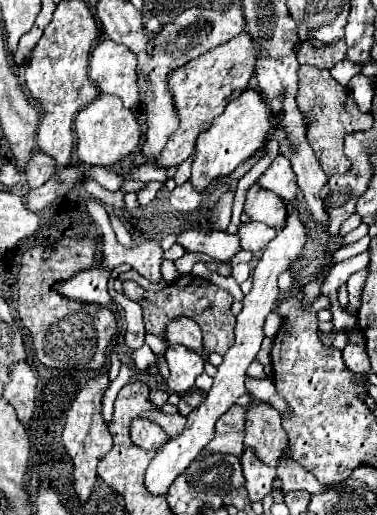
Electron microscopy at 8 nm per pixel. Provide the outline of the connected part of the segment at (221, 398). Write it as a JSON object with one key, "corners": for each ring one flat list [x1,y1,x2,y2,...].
{"corners":[[293,208,287,216,287,224,285,228,281,228,277,232,277,236,265,246,261,260,255,266,253,272,253,288,251,292,243,298,243,310,237,316,237,326,235,326,235,346,229,348,229,352,223,356,223,364,217,366,217,374,213,378,213,386,211,390,205,394,205,400,201,406,197,406,189,416,187,416,187,426,183,430,183,434,179,434,177,438,169,440,161,452,151,460,147,474,145,474,145,486,151,494,167,494,169,486,173,484,173,480,189,466,189,462,205,448,205,444,209,444,209,440,213,438,215,432,215,420,225,414,241,394,247,392,245,388,245,372,247,366,255,360,259,348,261,348,261,340,263,340,263,324,265,318,271,310,277,308,279,302,279,286,277,286,277,278,279,274,283,274,285,270,291,268,291,264,303,254,305,250,305,242,307,242,307,232,305,226,299,218,299,210]]}

